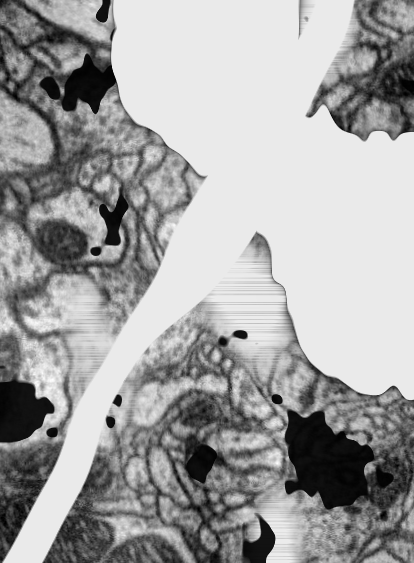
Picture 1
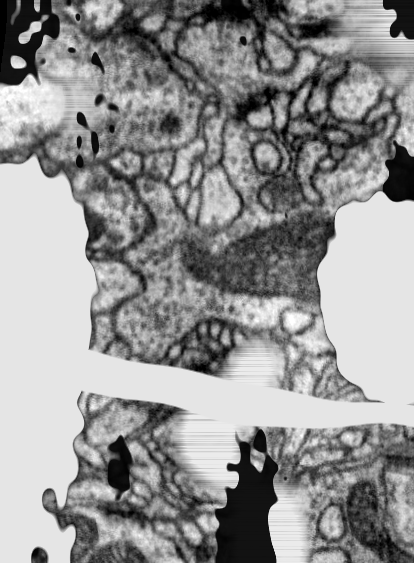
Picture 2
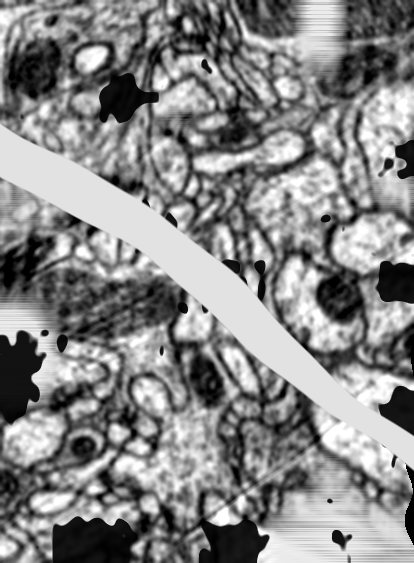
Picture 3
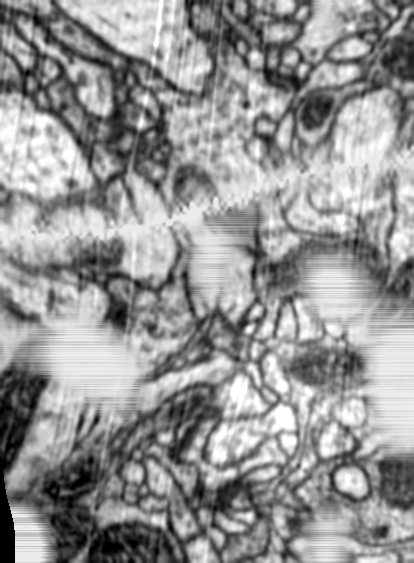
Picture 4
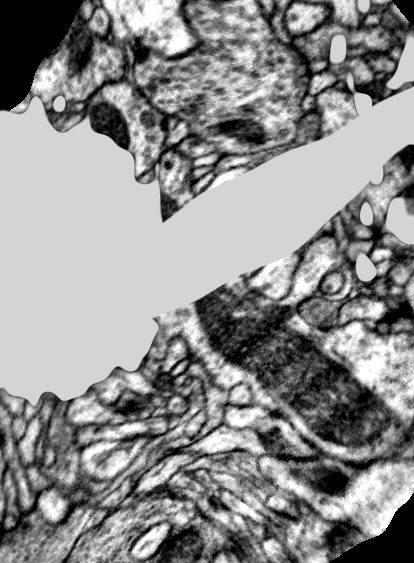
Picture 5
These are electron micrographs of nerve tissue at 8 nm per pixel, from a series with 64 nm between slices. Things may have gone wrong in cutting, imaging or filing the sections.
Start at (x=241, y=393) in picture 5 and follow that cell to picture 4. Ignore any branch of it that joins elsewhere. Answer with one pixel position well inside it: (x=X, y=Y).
(x=336, y=330)

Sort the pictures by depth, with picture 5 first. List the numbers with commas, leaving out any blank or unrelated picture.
5, 2, 1, 3, 4

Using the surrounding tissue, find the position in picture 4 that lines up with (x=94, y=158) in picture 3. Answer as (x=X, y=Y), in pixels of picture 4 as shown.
(x=343, y=388)

